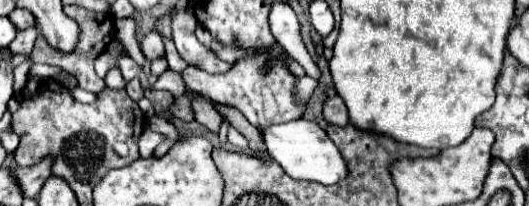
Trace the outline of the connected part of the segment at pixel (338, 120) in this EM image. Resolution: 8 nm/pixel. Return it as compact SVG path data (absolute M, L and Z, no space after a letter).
M335 95L333 99L323 101L323 117L325 117L327 125L343 127L343 125L349 123L347 121L347 107L345 107L345 103L339 95Z

